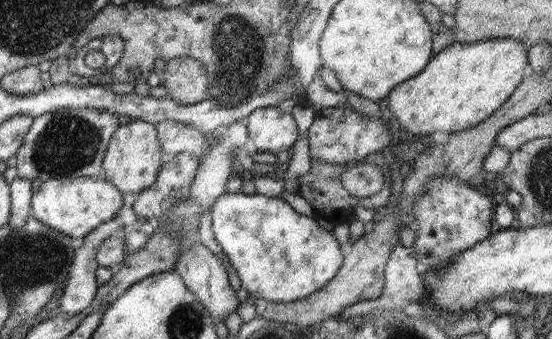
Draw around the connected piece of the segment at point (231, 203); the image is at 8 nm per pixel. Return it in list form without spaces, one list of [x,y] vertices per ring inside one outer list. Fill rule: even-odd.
[[[226,191],[210,207],[212,230],[229,264],[237,270],[241,285],[255,298],[272,303],[289,303],[301,300],[325,287],[337,275],[344,256],[333,232],[321,227],[315,219],[293,211],[281,197],[267,197],[244,192]]]

